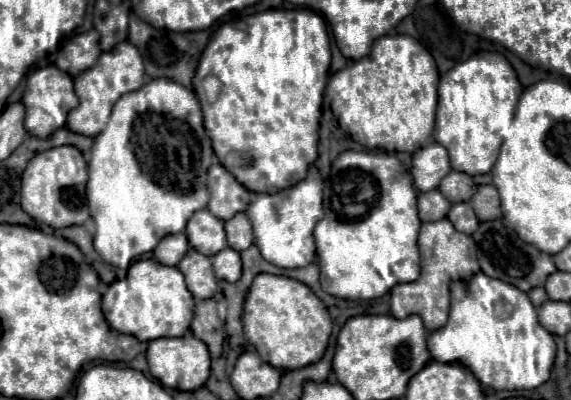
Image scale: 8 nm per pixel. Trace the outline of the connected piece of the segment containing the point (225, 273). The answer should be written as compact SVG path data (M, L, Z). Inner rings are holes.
M225 248L217 252L215 256L211 256L211 262L217 278L221 280L235 282L241 276L241 258L239 258L239 252L233 248Z

